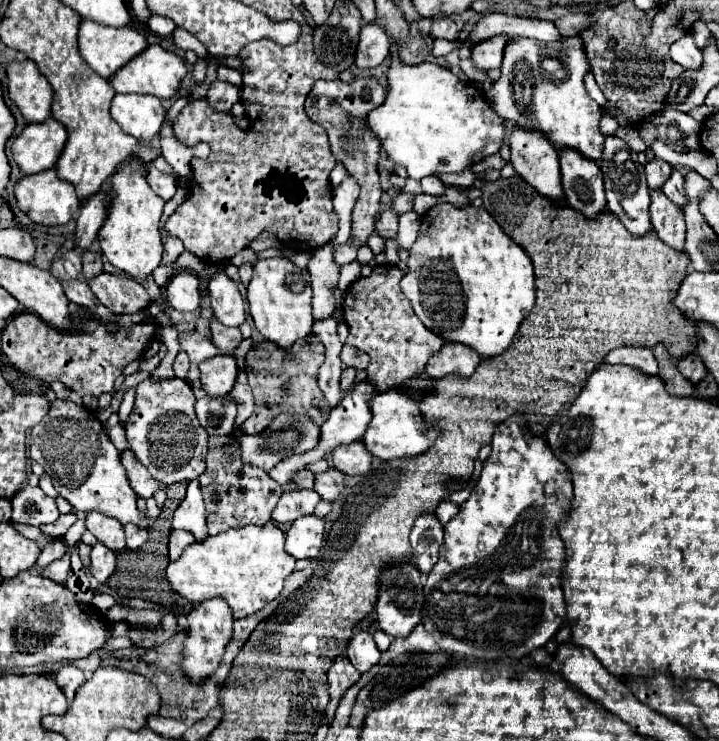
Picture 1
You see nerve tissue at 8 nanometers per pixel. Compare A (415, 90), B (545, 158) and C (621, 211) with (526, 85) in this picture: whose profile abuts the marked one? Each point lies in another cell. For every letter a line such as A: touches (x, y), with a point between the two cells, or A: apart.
A: touches (492, 108)
B: touches (538, 135)
C: touches (603, 149)

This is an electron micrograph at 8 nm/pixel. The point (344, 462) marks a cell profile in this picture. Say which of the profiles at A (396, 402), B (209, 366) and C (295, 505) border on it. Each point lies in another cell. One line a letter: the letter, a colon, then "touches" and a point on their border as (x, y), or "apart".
A: touches (367, 449)
B: apart
C: apart

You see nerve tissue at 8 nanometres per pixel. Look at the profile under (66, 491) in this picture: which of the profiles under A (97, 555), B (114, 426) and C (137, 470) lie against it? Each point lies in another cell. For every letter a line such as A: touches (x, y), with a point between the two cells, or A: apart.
A: apart
B: touches (110, 439)
C: touches (126, 476)

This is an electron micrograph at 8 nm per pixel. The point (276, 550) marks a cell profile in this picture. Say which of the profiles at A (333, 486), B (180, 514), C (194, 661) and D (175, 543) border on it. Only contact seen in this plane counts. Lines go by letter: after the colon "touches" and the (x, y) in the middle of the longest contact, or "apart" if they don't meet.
A: apart
B: touches (202, 541)
C: touches (221, 600)
D: touches (182, 552)

